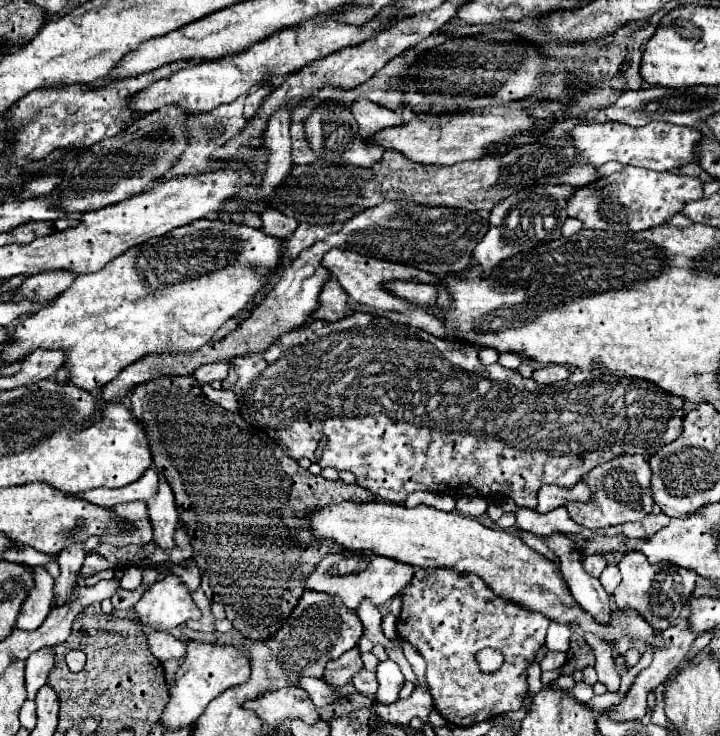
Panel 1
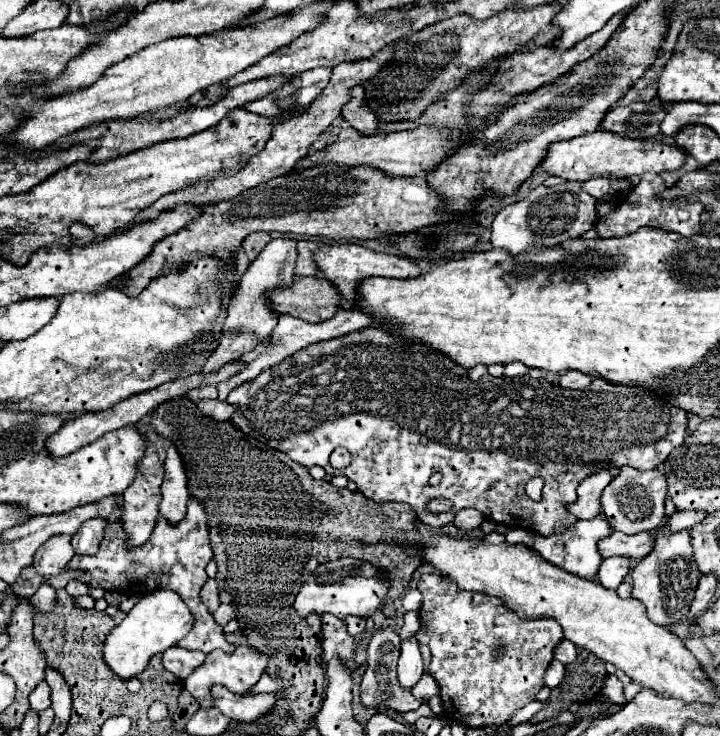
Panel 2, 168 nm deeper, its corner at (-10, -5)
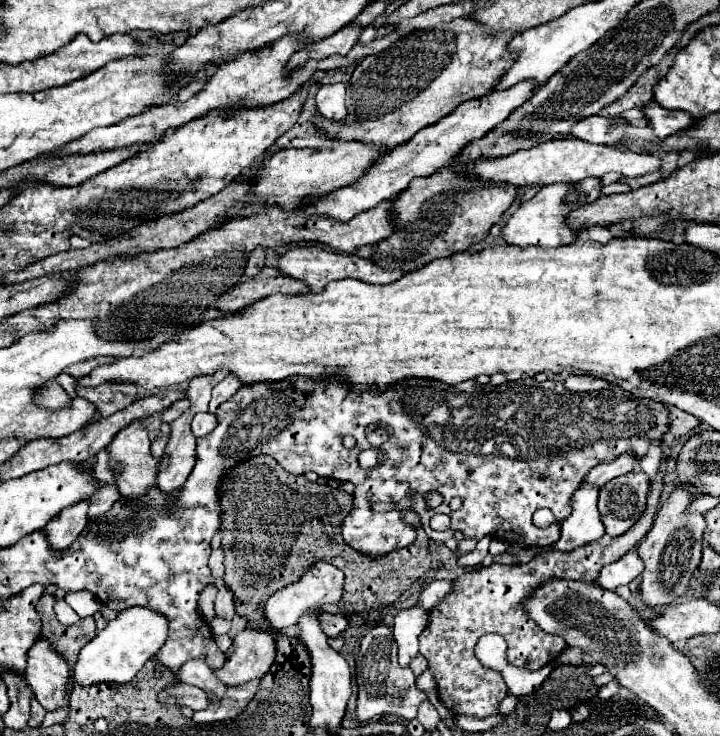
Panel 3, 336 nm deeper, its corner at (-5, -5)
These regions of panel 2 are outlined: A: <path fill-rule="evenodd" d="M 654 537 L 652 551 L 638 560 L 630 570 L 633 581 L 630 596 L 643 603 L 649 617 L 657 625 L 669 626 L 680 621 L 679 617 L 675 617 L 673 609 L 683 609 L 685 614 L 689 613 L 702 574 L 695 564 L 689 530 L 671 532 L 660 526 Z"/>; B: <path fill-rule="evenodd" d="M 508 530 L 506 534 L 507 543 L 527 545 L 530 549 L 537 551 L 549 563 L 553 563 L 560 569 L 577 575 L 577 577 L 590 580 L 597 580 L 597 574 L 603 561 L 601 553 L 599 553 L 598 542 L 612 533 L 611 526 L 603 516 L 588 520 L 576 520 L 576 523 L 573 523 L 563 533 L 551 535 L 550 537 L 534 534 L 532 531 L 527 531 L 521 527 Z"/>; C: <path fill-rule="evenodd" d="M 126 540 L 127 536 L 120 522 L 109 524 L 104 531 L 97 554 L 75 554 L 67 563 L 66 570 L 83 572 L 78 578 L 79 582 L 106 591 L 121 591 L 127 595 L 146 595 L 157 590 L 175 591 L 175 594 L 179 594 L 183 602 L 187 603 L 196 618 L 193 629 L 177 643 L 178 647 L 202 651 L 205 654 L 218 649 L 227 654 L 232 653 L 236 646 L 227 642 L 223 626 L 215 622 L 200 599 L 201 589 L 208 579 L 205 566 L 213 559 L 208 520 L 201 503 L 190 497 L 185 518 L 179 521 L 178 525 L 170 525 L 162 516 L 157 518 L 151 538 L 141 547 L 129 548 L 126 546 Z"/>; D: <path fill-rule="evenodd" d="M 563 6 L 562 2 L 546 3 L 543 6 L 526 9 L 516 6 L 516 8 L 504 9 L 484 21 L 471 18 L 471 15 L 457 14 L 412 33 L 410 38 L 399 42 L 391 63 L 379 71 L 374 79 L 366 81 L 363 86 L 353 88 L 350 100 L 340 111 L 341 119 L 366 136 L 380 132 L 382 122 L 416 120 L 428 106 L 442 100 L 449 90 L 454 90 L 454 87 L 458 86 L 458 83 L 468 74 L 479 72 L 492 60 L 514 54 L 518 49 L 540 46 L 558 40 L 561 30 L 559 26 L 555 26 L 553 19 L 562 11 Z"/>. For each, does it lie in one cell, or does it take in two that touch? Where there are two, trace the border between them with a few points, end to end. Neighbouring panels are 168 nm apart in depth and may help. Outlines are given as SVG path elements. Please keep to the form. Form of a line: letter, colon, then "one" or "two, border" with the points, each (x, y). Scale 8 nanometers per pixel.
A: one
B: one
C: one
D: two, border (363, 86), (367, 104), (381, 122)

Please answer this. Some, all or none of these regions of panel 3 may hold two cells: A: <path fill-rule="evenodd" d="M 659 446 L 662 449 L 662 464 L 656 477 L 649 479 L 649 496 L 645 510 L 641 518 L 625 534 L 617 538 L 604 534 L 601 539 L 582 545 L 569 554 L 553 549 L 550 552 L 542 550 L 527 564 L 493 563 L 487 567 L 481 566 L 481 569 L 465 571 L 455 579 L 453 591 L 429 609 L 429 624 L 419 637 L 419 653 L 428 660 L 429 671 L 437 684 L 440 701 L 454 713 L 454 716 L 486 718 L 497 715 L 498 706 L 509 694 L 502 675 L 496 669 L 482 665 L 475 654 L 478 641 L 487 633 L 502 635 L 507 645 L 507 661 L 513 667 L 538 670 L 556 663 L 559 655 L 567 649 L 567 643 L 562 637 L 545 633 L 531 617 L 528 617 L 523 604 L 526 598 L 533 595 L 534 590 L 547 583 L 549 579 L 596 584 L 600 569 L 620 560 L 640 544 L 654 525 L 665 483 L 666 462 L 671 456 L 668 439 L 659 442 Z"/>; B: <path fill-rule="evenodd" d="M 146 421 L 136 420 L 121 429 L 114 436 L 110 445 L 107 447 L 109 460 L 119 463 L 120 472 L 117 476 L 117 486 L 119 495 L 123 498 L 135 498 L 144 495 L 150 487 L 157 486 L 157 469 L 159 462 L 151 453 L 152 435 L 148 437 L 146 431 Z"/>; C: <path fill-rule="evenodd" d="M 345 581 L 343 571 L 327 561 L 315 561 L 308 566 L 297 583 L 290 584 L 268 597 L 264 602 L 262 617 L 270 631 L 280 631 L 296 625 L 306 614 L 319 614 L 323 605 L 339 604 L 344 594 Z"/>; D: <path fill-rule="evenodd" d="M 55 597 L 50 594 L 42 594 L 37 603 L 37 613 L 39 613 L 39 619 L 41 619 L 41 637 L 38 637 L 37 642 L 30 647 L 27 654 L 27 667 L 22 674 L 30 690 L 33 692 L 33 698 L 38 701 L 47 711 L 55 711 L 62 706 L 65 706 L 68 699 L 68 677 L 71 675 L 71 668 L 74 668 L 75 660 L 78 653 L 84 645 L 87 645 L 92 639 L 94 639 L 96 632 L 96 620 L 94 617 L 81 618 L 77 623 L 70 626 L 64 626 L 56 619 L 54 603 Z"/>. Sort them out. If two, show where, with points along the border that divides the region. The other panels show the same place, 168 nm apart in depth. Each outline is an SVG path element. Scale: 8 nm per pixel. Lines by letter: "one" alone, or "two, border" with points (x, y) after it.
A: one
B: one
C: one
D: two, border (41, 636), (43, 635), (63, 656), (70, 668)

